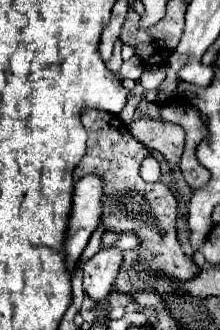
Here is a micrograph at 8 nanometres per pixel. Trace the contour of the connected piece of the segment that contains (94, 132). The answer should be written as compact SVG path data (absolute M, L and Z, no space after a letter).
M84 110L82 124L88 132L88 148L82 162L74 170L74 178L82 178L86 174L100 174L104 178L104 214L102 224L108 230L136 230L140 238L144 238L144 246L140 246L140 262L134 264L136 274L152 274L152 270L160 270L160 274L172 274L178 280L192 280L200 268L196 262L184 254L178 236L176 236L176 198L164 184L148 184L140 176L140 166L146 156L152 154L150 148L142 146L130 132L128 126L114 114L102 110Z

